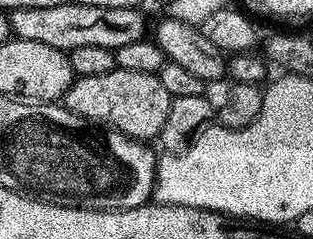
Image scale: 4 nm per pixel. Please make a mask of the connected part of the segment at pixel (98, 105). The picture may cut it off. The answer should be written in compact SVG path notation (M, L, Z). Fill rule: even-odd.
M116 68L113 72L105 72L105 76L75 78L61 102L67 109L90 122L109 126L130 138L155 140L165 124L165 116L169 116L171 100L172 96L165 92L158 74Z

